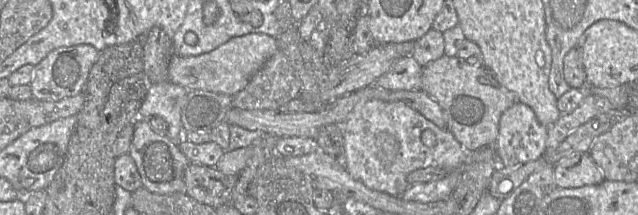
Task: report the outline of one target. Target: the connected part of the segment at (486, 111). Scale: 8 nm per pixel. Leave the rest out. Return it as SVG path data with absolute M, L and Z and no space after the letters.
M443 55L424 66L422 90L438 102L447 121L447 129L467 151L475 151L488 145L494 146L502 113L518 101L512 92L497 82L492 72L483 64L470 64L458 56Z

